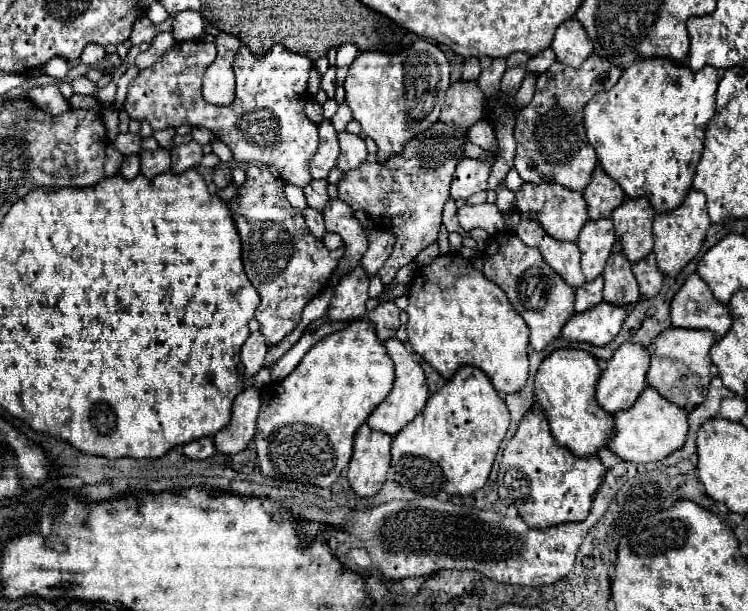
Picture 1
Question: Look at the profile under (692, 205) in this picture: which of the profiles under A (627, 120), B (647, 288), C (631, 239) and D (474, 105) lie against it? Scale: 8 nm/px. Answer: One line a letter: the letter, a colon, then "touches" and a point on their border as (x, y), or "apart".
A: touches (675, 207)
B: touches (656, 264)
C: touches (652, 232)
D: apart

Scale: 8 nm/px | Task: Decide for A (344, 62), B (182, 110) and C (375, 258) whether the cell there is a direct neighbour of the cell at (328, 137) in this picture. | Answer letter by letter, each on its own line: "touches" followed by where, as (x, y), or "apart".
A: apart
B: touches (313, 154)
C: apart

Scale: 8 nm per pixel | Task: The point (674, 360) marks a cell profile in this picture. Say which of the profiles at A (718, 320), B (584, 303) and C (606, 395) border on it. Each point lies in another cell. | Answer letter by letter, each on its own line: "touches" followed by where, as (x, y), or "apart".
A: touches (697, 328)
B: apart
C: touches (649, 367)

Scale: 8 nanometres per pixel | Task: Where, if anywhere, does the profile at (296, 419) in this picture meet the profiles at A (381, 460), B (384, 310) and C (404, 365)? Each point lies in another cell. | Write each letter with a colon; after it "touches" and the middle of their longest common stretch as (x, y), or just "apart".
A: touches (352, 448)
B: touches (375, 329)
C: touches (392, 384)

